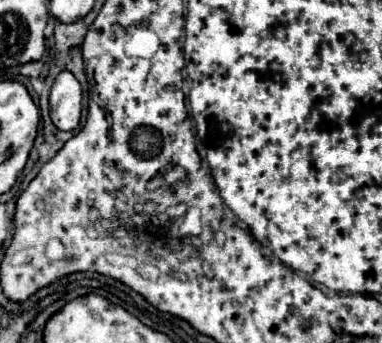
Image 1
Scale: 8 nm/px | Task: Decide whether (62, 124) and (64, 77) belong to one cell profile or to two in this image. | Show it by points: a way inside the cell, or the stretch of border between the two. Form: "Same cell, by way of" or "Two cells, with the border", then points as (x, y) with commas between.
Same cell, by way of (68, 101)

